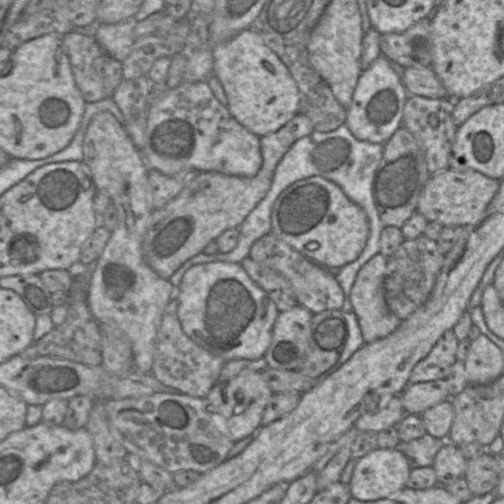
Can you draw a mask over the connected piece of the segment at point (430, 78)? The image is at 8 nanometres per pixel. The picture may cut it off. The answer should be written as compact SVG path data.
M407 67L402 82L408 94L434 99L449 97L432 67Z

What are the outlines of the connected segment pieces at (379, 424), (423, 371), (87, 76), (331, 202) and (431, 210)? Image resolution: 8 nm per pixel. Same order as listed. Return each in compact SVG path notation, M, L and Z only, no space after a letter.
M393 395L384 402L384 407L361 415L354 423L359 432L380 432L390 426L397 426L407 415L400 395Z
M447 330L429 354L415 365L409 377L409 384L445 379L457 360L458 343L454 331Z
M69 32L62 36L75 83L85 102L96 102L112 97L123 79L122 62L108 55L91 35Z
M321 176L297 181L285 189L274 204L271 219L271 233L331 272L355 261L370 233L364 209L350 200L336 183Z
M446 169L429 178L424 185L417 206L417 212L428 222L442 226L467 226L478 222L487 206L499 190L500 180L490 178L476 170L463 172Z

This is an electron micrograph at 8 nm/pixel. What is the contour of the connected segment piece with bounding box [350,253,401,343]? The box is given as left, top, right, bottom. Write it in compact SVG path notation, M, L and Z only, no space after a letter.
M378 253L373 256L358 272L350 293L351 304L357 315L365 343L372 343L394 332L401 320L389 309L384 293L384 279L388 257Z

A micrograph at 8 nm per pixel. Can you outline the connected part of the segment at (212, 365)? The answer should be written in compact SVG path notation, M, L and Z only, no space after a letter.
M173 298L165 310L157 335L150 374L163 385L172 387L182 394L205 398L218 382L225 361L197 345L184 333L178 318L178 307L178 299Z

